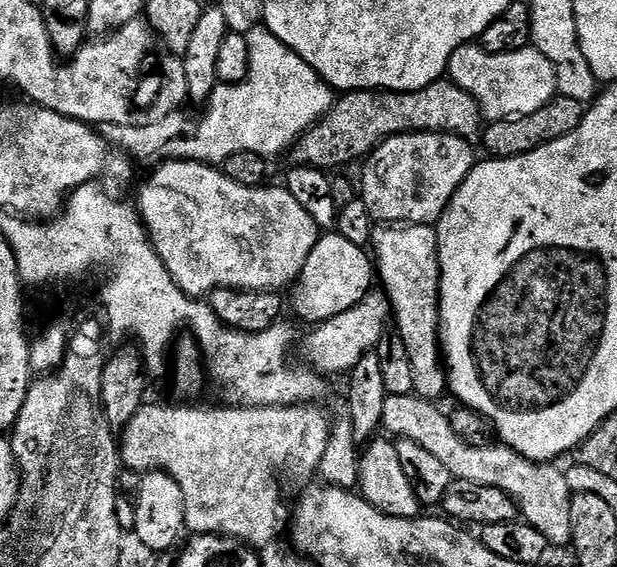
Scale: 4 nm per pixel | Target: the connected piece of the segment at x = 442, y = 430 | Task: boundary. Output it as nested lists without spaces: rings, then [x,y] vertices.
[[[387,395],[384,401],[384,415],[382,417],[382,427],[391,436],[398,439],[408,439],[416,441],[428,453],[433,453],[447,468],[448,473],[455,479],[467,479],[468,481],[480,481],[480,485],[492,485],[498,489],[504,489],[514,498],[518,504],[521,518],[525,522],[531,523],[536,529],[544,533],[546,539],[555,548],[567,546],[570,543],[572,533],[572,492],[566,480],[566,472],[562,467],[558,468],[553,462],[538,463],[534,459],[524,457],[516,453],[514,448],[505,445],[489,445],[486,448],[476,448],[466,445],[459,428],[450,424],[450,419],[438,408],[437,402],[422,399],[420,396],[412,395]]]

